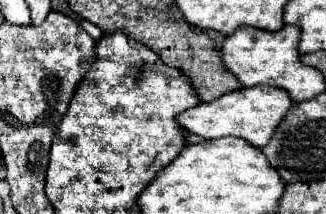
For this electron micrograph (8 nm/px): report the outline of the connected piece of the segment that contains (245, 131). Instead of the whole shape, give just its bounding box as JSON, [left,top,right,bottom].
[176,85,294,147]

